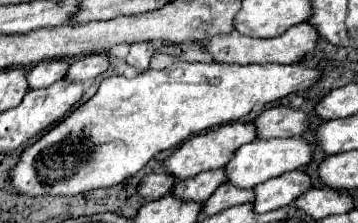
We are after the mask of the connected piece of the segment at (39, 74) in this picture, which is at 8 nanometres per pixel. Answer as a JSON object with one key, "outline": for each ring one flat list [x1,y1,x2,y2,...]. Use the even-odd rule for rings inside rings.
{"outline":[[43,61,35,67,31,67,31,71,27,73,27,83,29,83,29,89,43,89,43,87,49,87,53,85,55,81,59,81,69,69,69,63,67,61]]}

